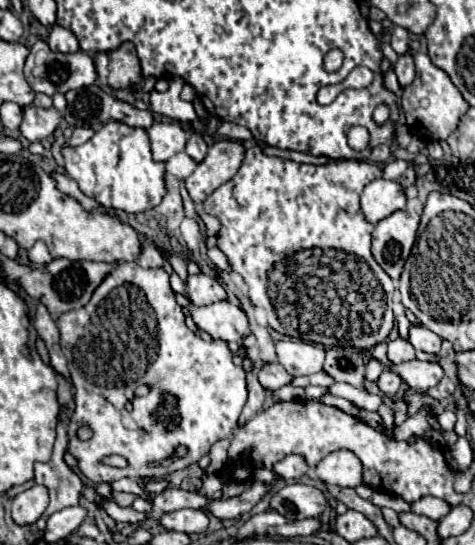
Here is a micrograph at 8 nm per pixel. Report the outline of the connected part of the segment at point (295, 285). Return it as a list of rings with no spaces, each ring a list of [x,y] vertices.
[[[255,145],[245,151],[237,175],[215,189],[203,203],[205,211],[221,223],[217,247],[227,255],[231,271],[247,283],[251,303],[267,311],[271,329],[325,347],[371,349],[389,337],[395,325],[391,301],[395,286],[371,255],[373,225],[365,221],[359,209],[361,191],[367,183],[379,179],[381,173],[369,161],[307,165],[267,157]]]

